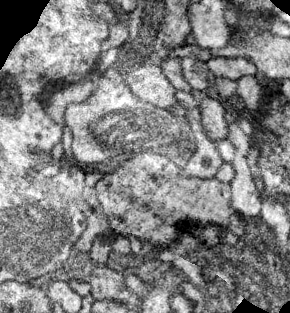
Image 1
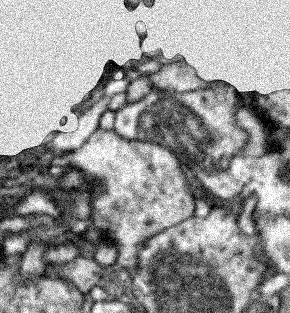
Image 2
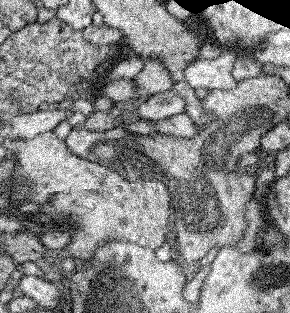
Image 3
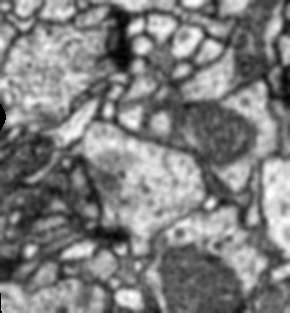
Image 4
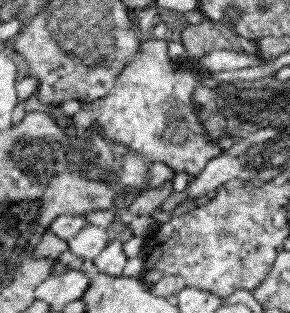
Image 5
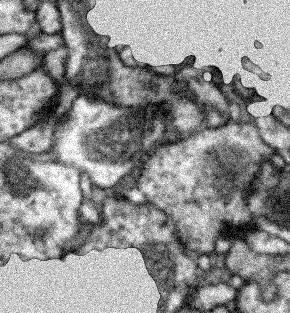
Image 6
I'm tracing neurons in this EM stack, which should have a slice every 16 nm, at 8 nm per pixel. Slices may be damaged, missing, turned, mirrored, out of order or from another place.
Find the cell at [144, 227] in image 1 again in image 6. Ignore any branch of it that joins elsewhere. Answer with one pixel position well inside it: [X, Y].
[202, 183]

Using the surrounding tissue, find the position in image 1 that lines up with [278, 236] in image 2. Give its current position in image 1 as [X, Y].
[20, 162]

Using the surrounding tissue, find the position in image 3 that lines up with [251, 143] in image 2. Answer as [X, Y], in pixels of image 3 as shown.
[244, 236]

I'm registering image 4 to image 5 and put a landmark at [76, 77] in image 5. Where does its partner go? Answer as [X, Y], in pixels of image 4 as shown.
[203, 236]

